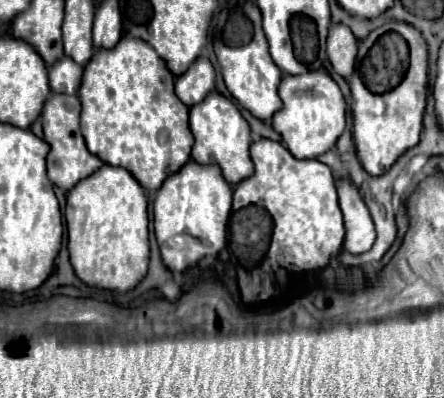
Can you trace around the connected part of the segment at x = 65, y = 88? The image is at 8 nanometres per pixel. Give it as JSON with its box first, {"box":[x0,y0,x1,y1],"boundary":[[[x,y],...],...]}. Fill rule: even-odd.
{"box":[48,57,84,95],"boundary":[[[70,57],[58,59],[58,63],[54,63],[50,67],[50,71],[48,71],[48,75],[50,75],[50,89],[54,93],[74,95],[78,91],[78,87],[80,87],[82,71],[84,71],[84,67],[74,63],[74,59],[70,59]]]}

